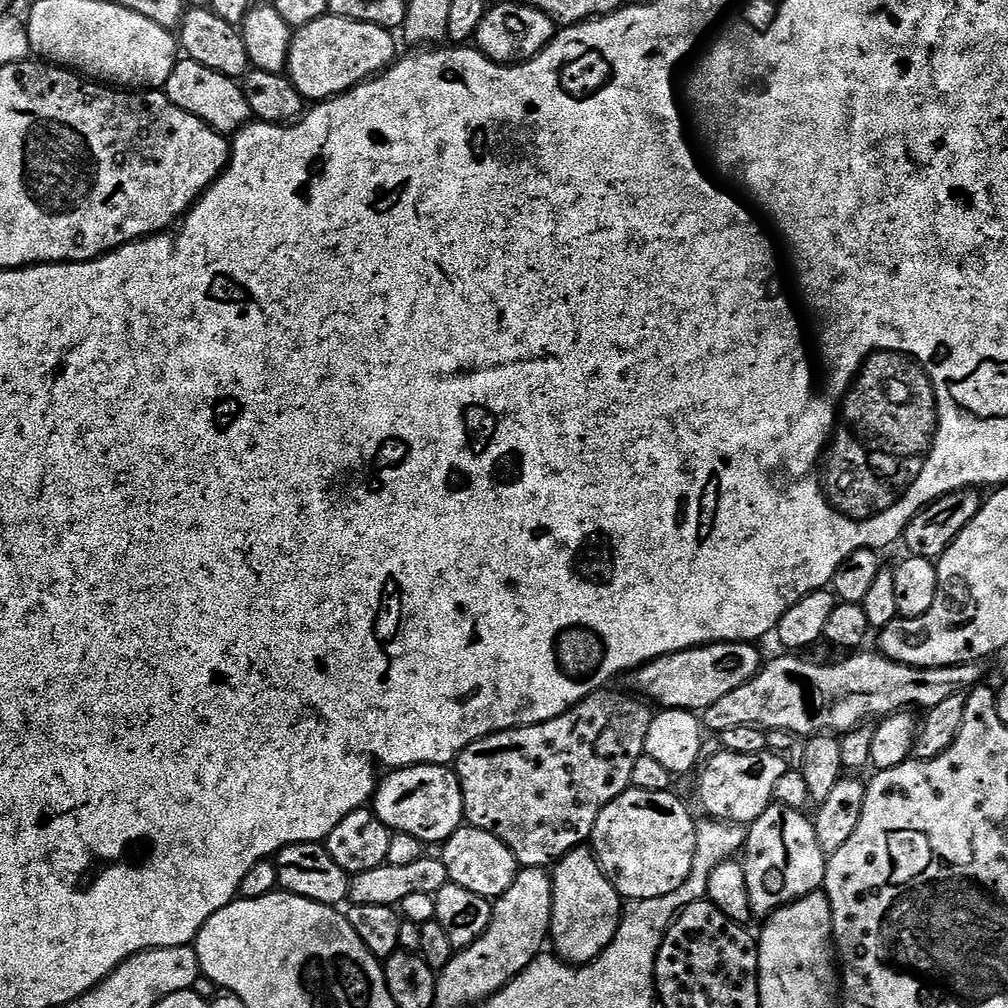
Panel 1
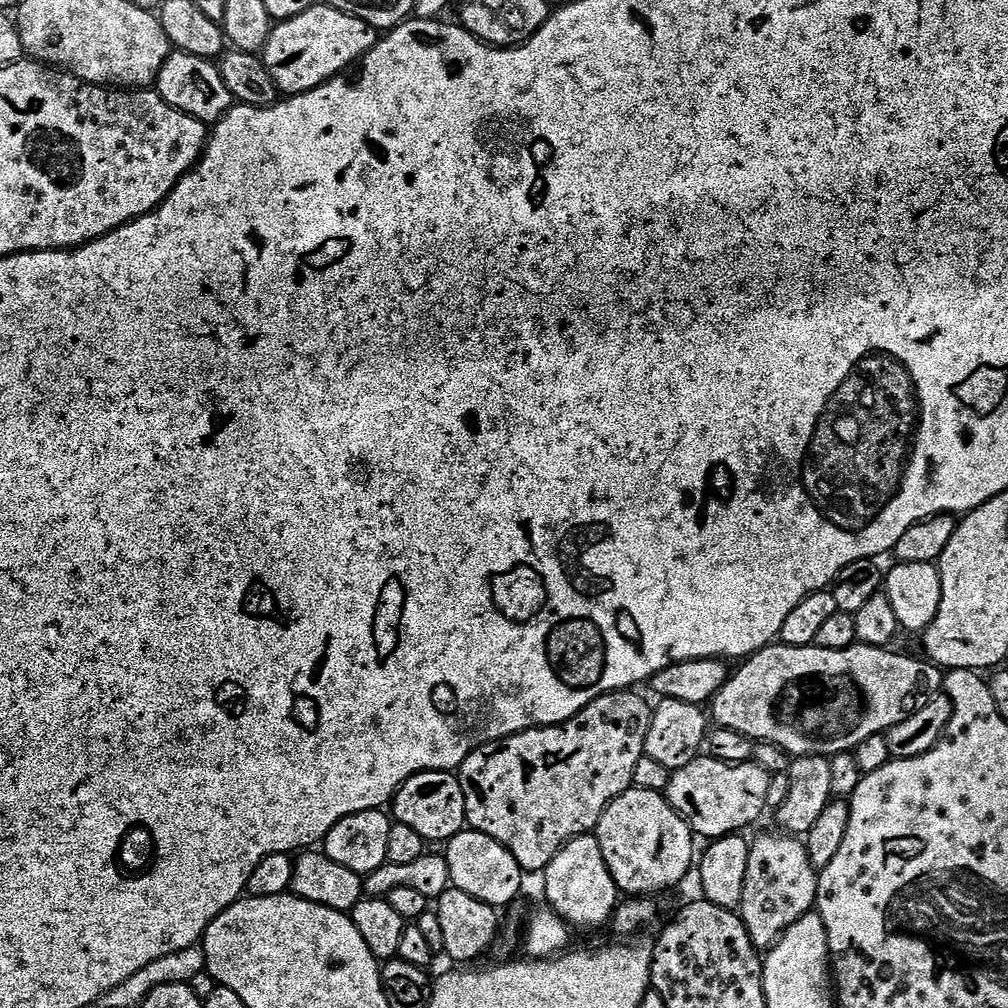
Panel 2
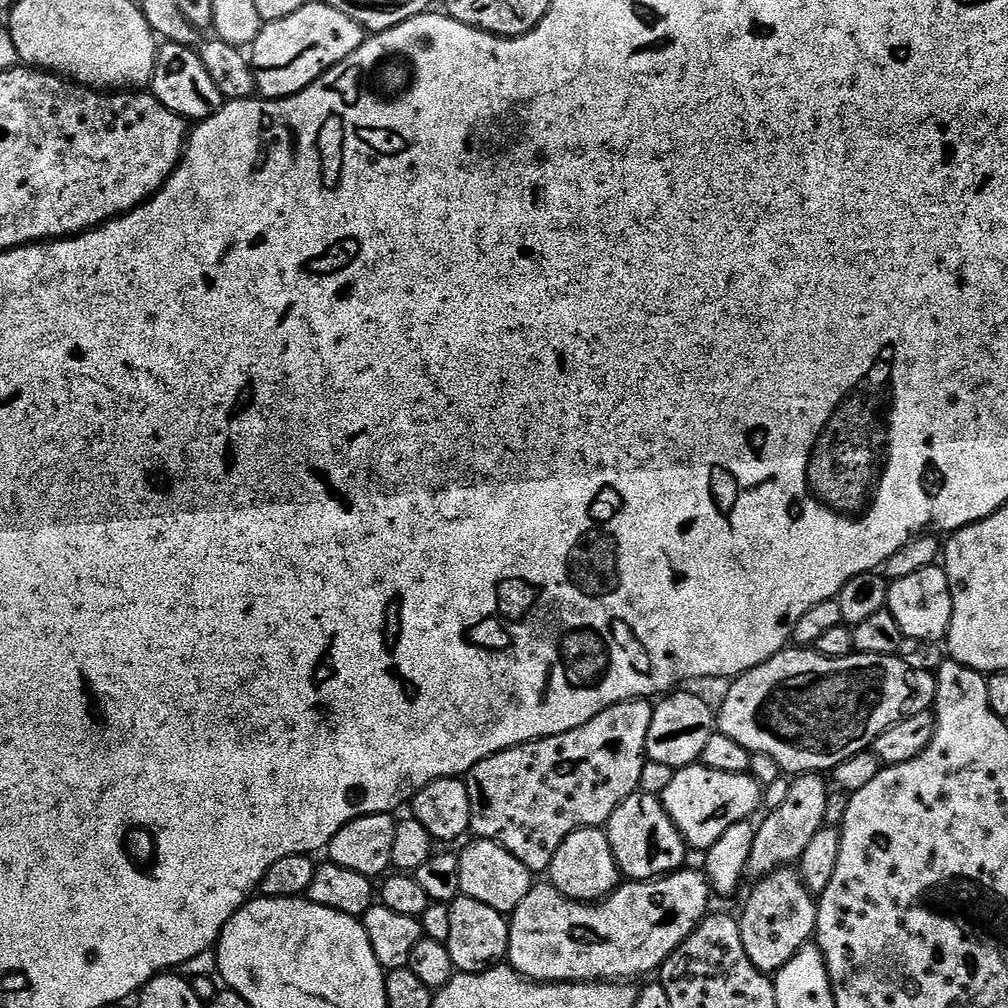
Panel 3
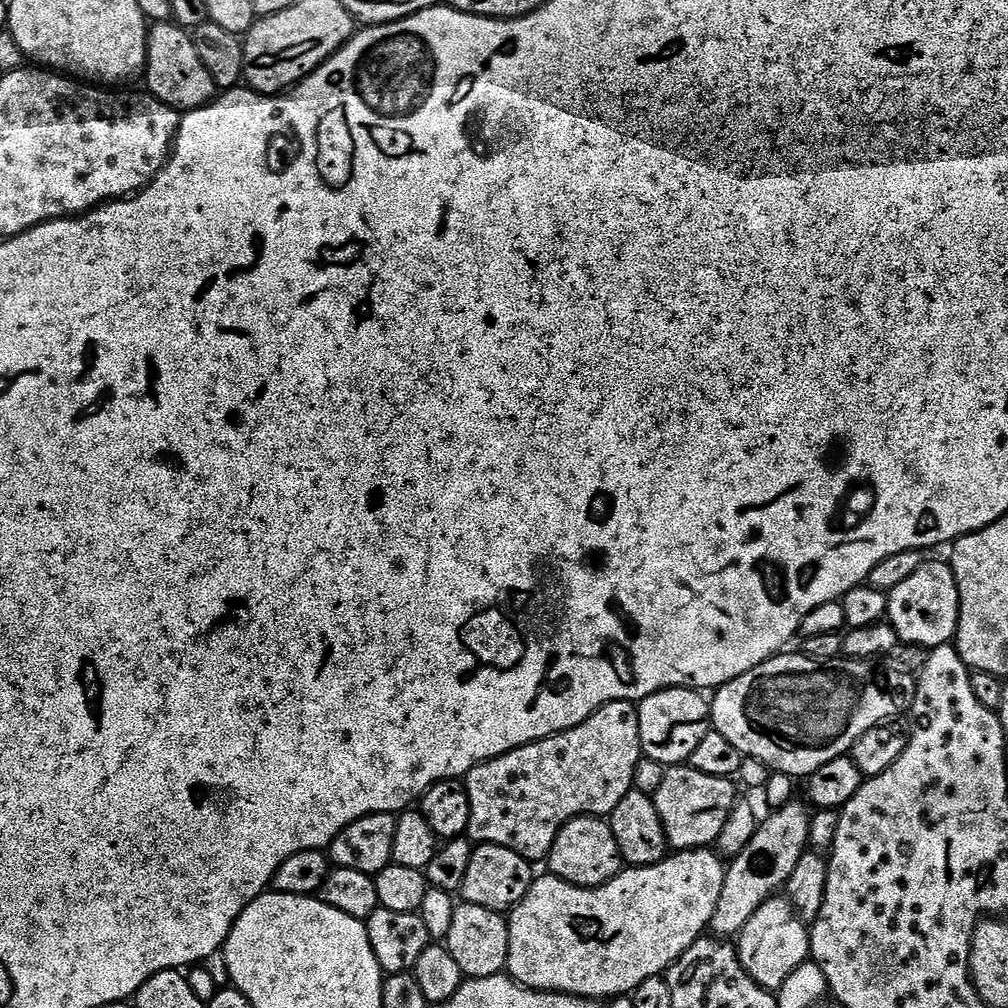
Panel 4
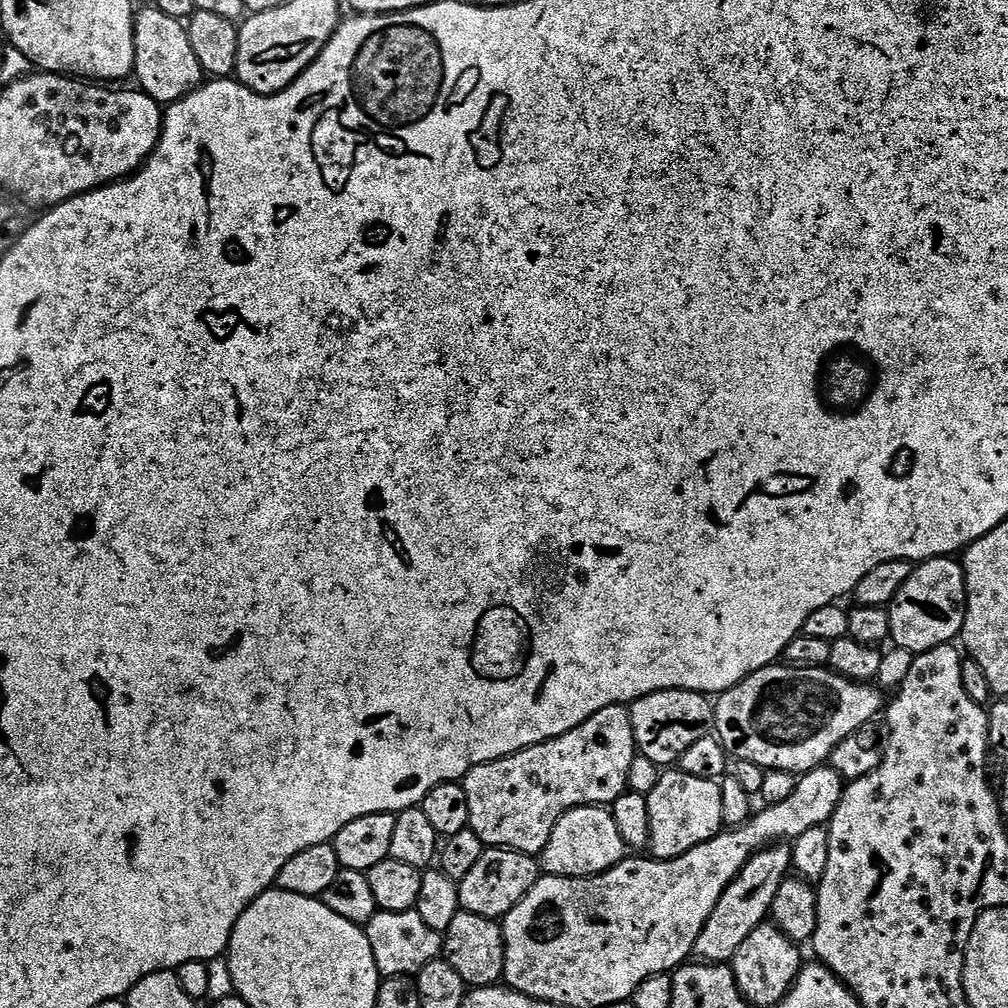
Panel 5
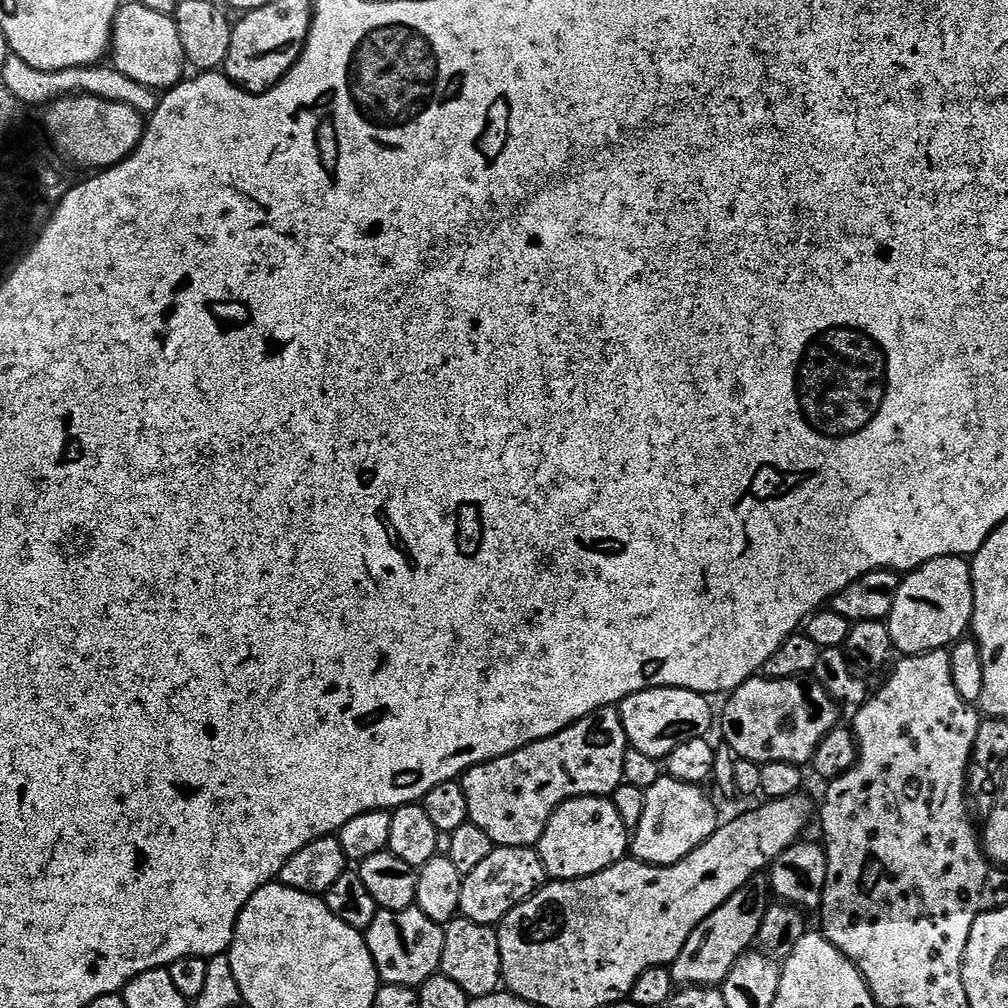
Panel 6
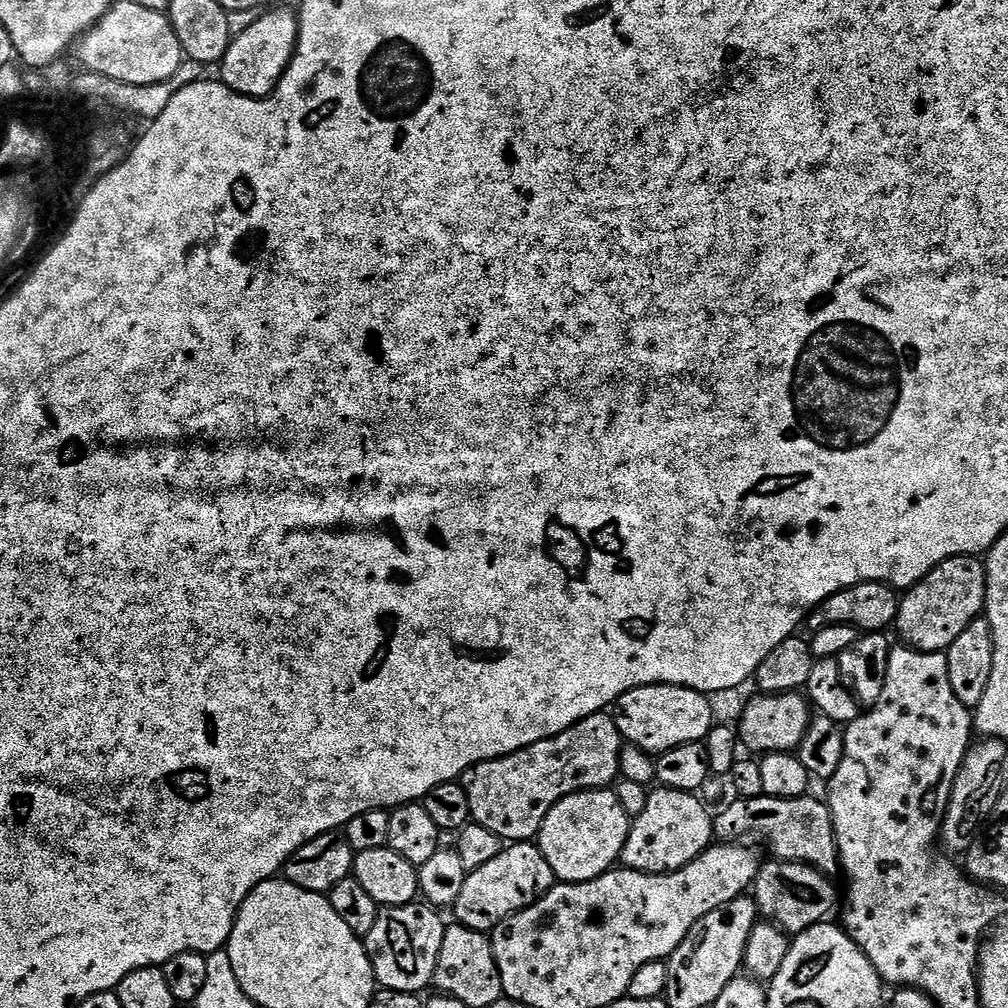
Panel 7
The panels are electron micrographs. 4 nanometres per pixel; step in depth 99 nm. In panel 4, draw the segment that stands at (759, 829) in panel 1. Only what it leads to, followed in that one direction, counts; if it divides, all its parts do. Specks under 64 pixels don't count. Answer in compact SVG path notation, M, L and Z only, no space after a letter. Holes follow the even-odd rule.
M783 895L772 896L750 917L750 922L740 932L735 941L736 952L740 956L742 966L754 982L766 989L779 990L782 982L798 970L798 966L809 963L812 950L809 929L800 920L800 916L792 908L792 903Z

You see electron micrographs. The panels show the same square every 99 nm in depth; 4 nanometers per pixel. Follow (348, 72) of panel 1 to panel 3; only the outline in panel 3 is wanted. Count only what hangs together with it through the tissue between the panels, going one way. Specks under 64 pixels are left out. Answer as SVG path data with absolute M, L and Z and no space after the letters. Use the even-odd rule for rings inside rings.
M305 2L302 10L290 14L290 18L278 18L278 22L265 24L258 38L250 46L252 68L256 72L257 93L265 100L285 100L288 96L297 96L299 92L306 90L306 86L310 86L318 77L326 74L326 70L350 58L350 54L354 54L354 50L358 50L358 46L362 46L365 39L366 29L354 22L350 14L342 14L342 10L334 10L334 6L326 2Z

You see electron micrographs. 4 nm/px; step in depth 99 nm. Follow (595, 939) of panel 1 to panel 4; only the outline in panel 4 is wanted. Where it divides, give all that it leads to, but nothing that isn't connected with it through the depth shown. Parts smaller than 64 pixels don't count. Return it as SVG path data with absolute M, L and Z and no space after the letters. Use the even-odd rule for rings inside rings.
M579 816L566 822L558 838L554 838L546 867L551 875L583 888L600 888L613 880L622 870L622 859L609 821L598 816Z

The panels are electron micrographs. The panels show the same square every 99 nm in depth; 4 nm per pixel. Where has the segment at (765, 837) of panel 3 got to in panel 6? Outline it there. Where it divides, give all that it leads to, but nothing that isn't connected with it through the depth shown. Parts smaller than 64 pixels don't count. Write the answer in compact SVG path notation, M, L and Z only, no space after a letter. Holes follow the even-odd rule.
M764 874L750 878L746 886L730 894L730 898L726 898L726 902L722 902L722 906L718 906L718 910L714 910L714 914L686 938L686 946L682 946L678 958L670 966L677 985L697 988L723 985L734 962L757 943L756 935L762 926L762 918L766 918L769 903L769 877Z

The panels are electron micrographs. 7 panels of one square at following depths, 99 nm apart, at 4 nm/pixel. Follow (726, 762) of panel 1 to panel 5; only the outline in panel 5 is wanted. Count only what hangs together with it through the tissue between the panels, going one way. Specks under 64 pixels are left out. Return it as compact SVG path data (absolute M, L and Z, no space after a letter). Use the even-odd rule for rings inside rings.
M668 770L647 797L649 808L648 845L657 860L673 860L694 846L714 838L725 827L722 790L715 780L695 777L681 770Z

